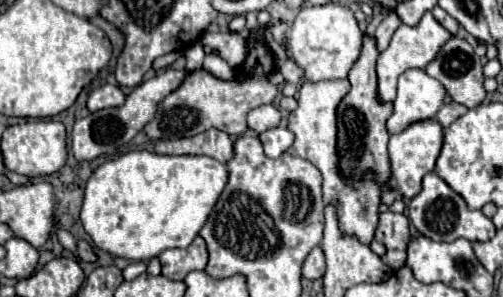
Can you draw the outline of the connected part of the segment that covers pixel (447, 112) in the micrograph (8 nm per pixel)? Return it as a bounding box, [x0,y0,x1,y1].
[437,102,467,128]

